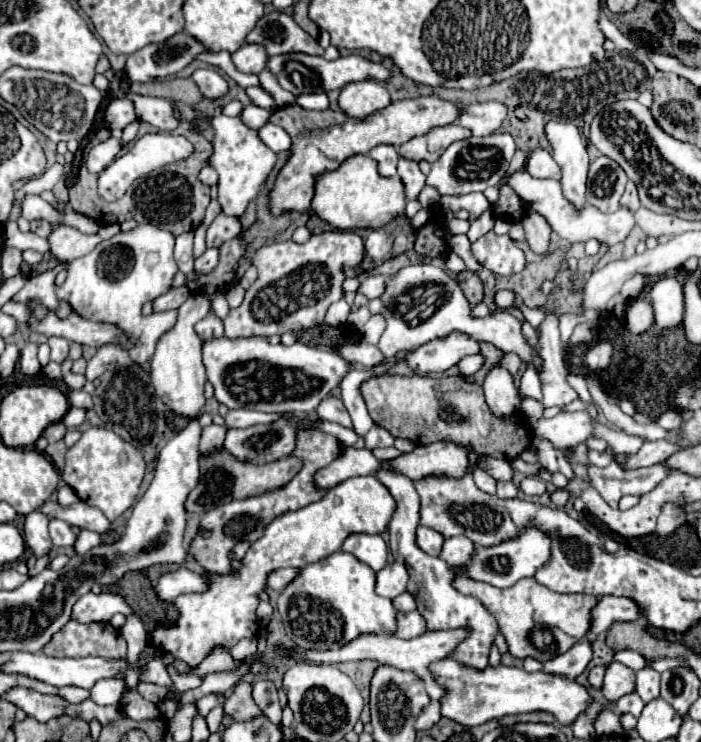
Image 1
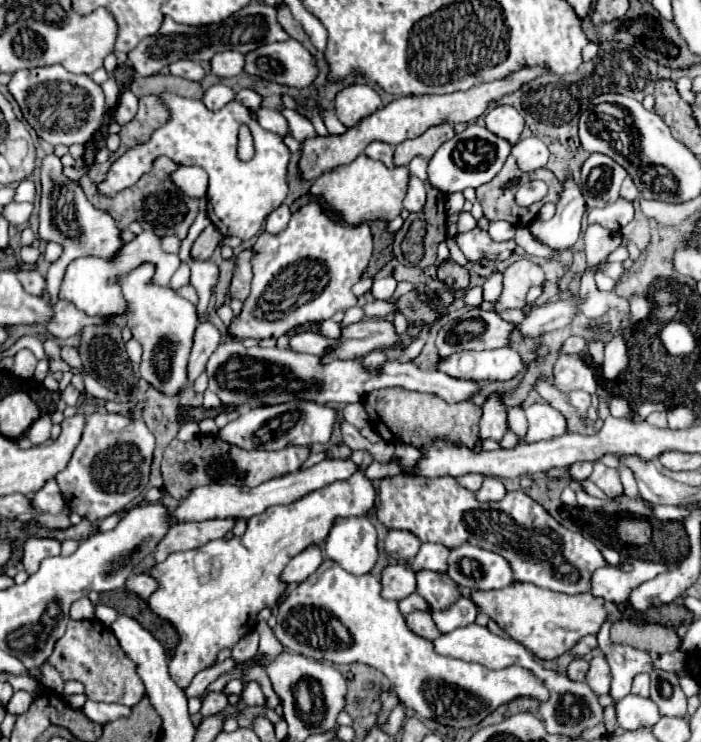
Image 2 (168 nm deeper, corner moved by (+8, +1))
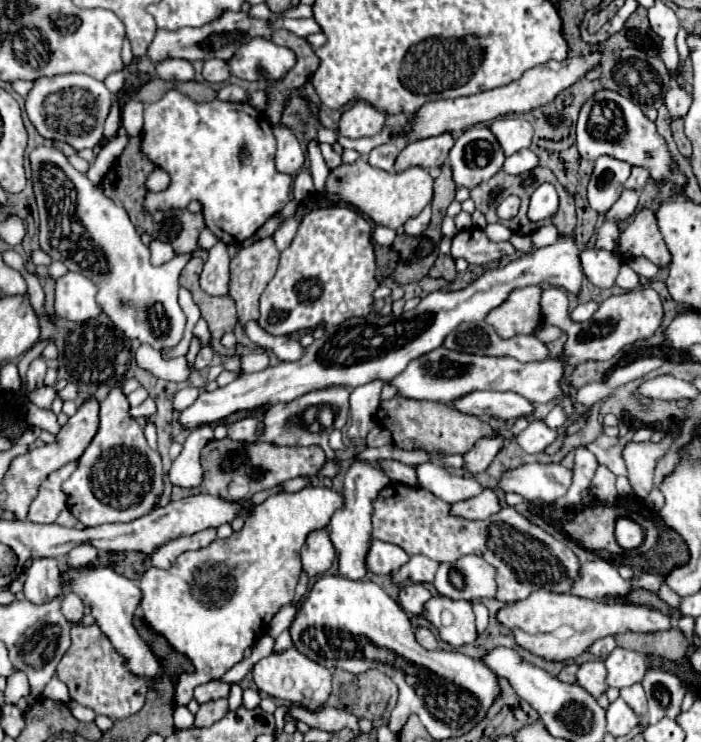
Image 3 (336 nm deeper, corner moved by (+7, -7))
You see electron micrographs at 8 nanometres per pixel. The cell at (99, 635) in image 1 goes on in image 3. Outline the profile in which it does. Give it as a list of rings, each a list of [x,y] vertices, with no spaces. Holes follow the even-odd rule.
[[[97,625],[71,627],[71,647],[57,665],[57,677],[67,685],[73,701],[111,719],[127,719],[129,715],[135,715],[143,707],[147,695],[147,683],[125,669],[121,655]]]

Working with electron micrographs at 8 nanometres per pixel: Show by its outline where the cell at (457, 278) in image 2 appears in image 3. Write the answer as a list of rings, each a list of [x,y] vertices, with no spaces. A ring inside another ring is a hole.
[[[439,255],[435,265],[429,271],[429,277],[443,277],[445,281],[455,281],[455,277],[457,277],[455,259],[451,255]]]

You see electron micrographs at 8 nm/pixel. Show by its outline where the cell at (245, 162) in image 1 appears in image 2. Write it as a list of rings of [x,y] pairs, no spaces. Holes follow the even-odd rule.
[[[168,91],[160,95],[160,101],[170,109],[170,119],[152,133],[148,143],[128,149],[116,163],[112,163],[104,183],[100,183],[100,193],[116,195],[116,191],[130,187],[142,173],[150,171],[150,165],[156,157],[166,155],[178,165],[196,165],[208,173],[208,217],[224,237],[256,237],[264,219],[278,205],[282,205],[288,195],[286,167],[290,161],[290,149],[284,145],[280,135],[272,135],[270,131],[262,129],[252,117],[252,111],[238,101],[226,103],[220,111],[210,111],[198,99],[186,99]],[[242,123],[250,127],[256,147],[254,159],[246,163],[236,157],[238,127]]]

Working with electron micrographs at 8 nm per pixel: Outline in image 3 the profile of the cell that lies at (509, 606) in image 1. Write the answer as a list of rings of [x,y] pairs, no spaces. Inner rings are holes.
[[[535,591],[523,601],[509,603],[495,613],[497,621],[513,631],[513,637],[519,647],[547,659],[547,661],[567,661],[583,651],[587,651],[593,641],[603,639],[607,635],[617,635],[625,631],[637,633],[655,633],[671,627],[667,615],[639,605],[629,603],[605,603],[591,601],[569,593],[553,593],[553,591]]]

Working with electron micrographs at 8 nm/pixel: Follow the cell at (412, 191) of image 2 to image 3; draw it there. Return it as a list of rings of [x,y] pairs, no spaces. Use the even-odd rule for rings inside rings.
[[[425,207],[425,209],[421,211],[421,215],[415,215],[413,219],[409,219],[409,221],[405,223],[405,233],[411,235],[411,237],[421,235],[421,233],[427,229],[429,221],[431,221],[431,207]]]

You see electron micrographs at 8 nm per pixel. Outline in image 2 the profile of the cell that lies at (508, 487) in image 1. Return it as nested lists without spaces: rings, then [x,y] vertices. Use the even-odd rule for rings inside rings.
[[[484,477],[482,487],[476,491],[478,501],[500,501],[506,495],[506,489],[498,477]]]

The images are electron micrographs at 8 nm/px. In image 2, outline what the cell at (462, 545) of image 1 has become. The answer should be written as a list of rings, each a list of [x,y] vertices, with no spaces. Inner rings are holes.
[[[422,543],[418,555],[408,563],[408,567],[418,573],[418,571],[436,571],[436,573],[444,573],[446,565],[446,557],[448,557],[448,549],[440,547],[438,543]]]

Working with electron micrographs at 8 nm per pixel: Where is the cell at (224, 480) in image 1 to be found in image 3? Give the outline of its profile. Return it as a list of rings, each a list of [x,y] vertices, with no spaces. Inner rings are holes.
[[[229,437],[221,441],[209,441],[203,451],[201,451],[201,465],[205,471],[203,483],[195,489],[183,489],[183,487],[173,487],[173,501],[197,495],[197,493],[211,493],[211,495],[221,495],[223,499],[229,501],[247,501],[251,495],[271,489],[287,479],[309,475],[313,477],[313,485],[319,485],[317,471],[325,463],[325,453],[321,447],[277,447],[277,445],[267,445],[267,443],[237,443],[231,441]]]

